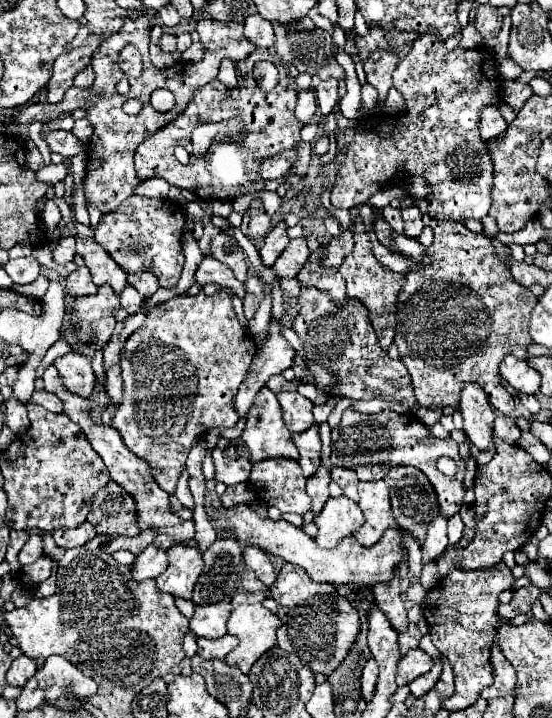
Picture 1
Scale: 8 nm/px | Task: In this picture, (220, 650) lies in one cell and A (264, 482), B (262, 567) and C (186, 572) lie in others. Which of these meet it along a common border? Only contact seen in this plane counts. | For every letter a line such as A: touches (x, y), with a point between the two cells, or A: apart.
A: apart
B: apart
C: apart

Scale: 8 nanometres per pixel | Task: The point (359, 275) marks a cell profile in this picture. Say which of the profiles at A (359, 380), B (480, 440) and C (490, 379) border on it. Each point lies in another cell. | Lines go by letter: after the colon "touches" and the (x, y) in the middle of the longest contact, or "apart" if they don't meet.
A: touches (369, 319)
B: apart
C: touches (396, 308)

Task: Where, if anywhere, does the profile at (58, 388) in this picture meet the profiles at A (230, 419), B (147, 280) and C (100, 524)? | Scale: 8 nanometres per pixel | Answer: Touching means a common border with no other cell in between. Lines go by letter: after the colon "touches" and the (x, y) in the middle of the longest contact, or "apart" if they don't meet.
A: touches (137, 456)
B: apart
C: touches (133, 499)

